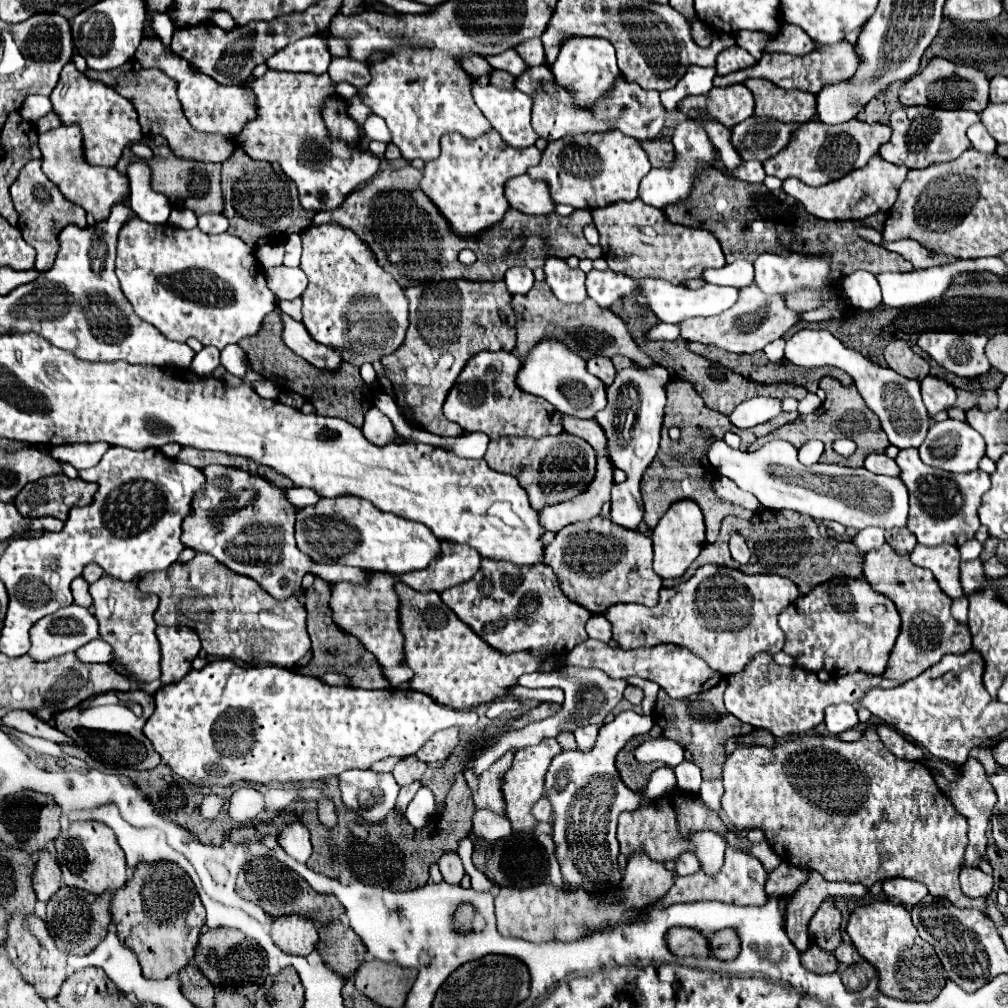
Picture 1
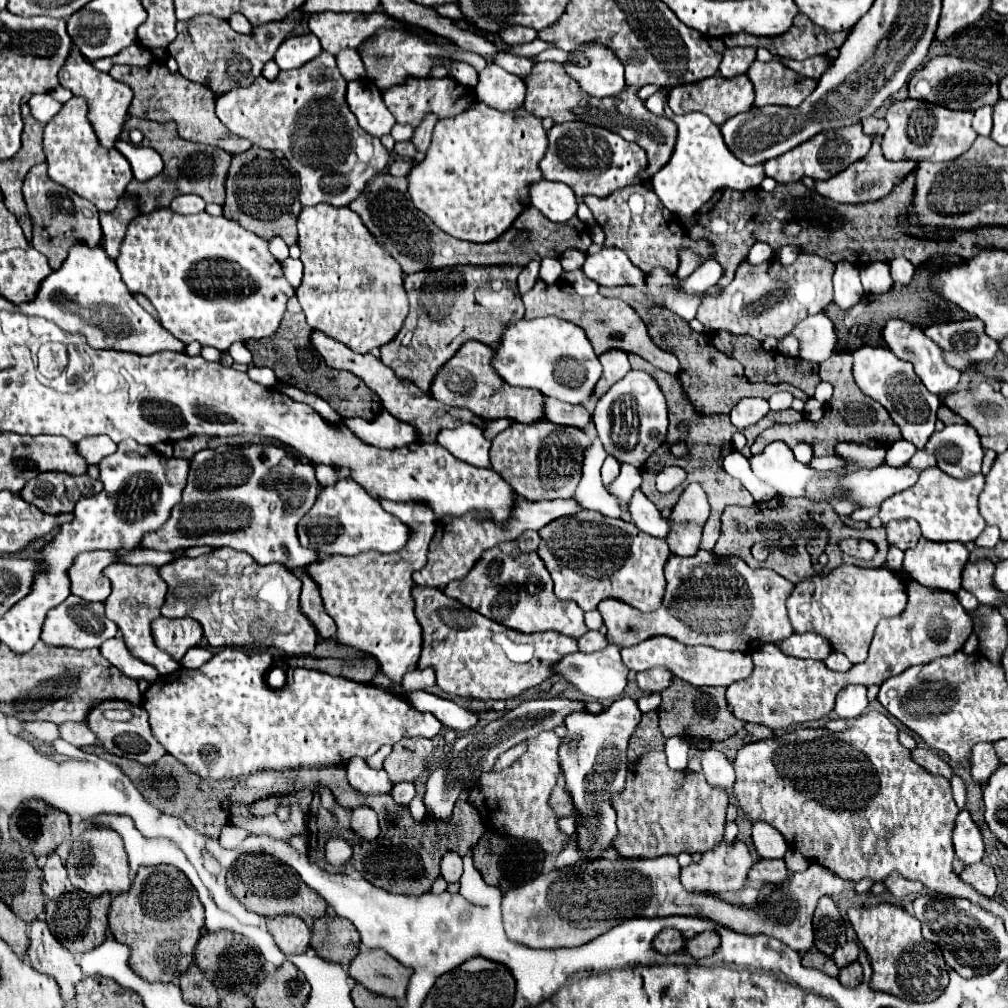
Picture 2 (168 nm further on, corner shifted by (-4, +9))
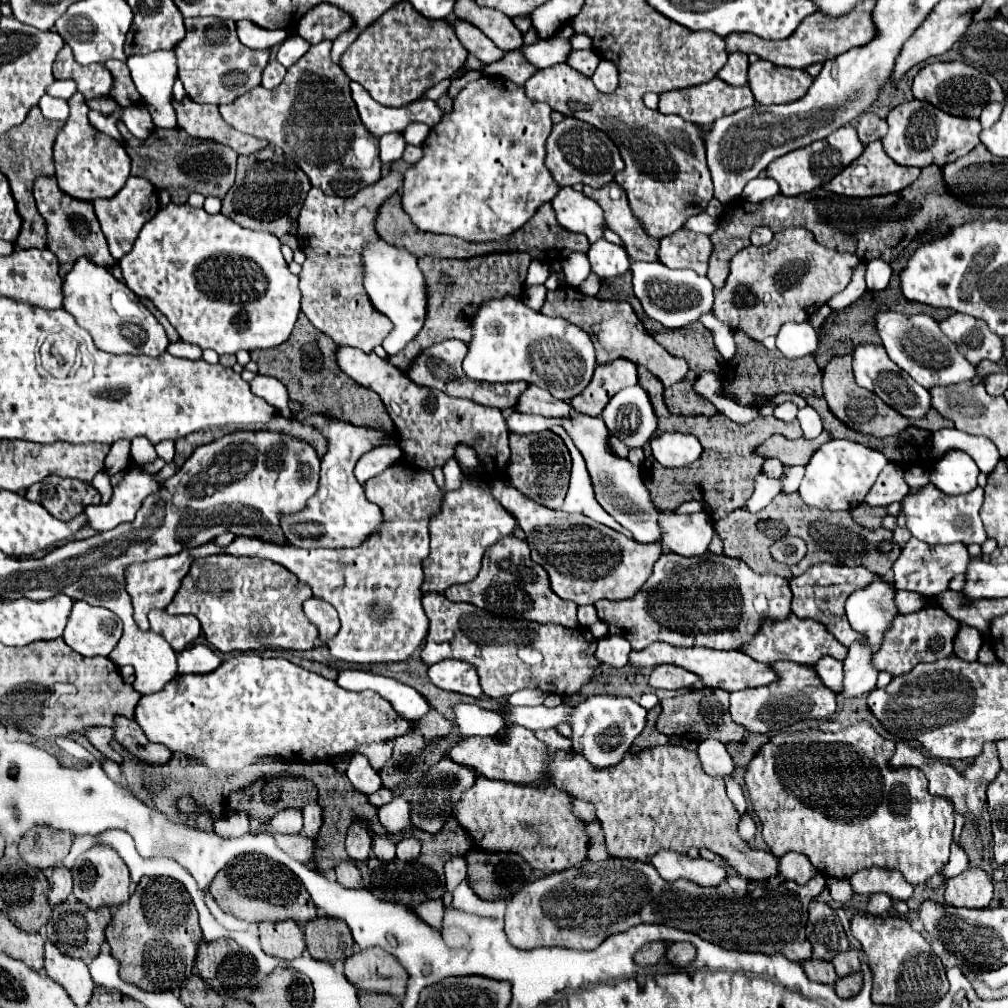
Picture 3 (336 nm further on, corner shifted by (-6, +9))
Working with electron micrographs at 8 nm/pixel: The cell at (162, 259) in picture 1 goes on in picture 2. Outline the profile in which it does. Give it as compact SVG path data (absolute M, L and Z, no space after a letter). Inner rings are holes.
M154 209L148 215L138 215L128 225L120 255L116 259L122 281L130 293L142 293L158 311L162 327L186 345L200 341L220 351L228 351L234 341L272 337L286 311L286 301L294 289L284 279L282 265L268 251L268 243L246 231L236 221L212 217L206 211L198 215L176 215L170 209Z

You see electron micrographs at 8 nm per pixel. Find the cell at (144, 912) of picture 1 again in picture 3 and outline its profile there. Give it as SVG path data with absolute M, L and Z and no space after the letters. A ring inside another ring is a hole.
M144 877L138 883L134 895L118 907L116 915L106 927L106 941L110 945L110 953L120 961L120 977L126 983L134 983L136 987L142 987L144 991L180 989L182 983L186 983L186 979L192 973L200 939L202 939L202 931L198 925L198 911L192 905L190 895L178 881L168 877Z

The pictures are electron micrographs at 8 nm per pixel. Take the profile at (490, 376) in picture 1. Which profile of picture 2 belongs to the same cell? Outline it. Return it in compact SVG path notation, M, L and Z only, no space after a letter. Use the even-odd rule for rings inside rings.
M468 341L464 343L458 353L440 369L432 383L432 397L450 405L450 407L464 407L470 409L476 417L482 419L512 419L518 423L536 423L544 419L544 395L536 389L526 387L512 387L492 371L492 355L494 349L480 343Z

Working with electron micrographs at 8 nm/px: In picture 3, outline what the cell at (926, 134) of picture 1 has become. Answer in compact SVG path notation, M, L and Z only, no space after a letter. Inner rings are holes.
M908 101L892 109L886 117L888 121L888 133L882 137L884 151L888 157L892 157L898 165L908 165L908 167L928 167L928 165L946 165L952 163L966 153L970 153L978 143L978 135L982 131L978 119L968 119L968 117L954 117L948 115L926 101Z

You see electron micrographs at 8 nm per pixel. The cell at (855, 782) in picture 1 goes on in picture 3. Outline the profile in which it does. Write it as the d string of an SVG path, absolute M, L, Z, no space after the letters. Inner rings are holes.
M860 721L852 727L846 727L842 731L836 733L824 733L824 731L794 731L794 733L778 733L772 735L770 741L766 745L760 747L758 755L750 761L748 769L746 769L746 785L748 785L748 793L754 805L754 813L758 815L760 823L762 823L762 835L766 845L770 847L770 853L776 857L782 857L788 851L796 851L802 853L810 859L810 863L826 877L838 877L838 879L848 879L850 875L854 875L860 869L866 867L888 867L888 869L896 869L904 875L904 879L912 885L920 885L926 879L930 879L934 873L938 873L946 863L948 863L948 855L950 855L950 843L952 843L952 829L954 829L954 809L952 803L942 799L942 797L934 797L928 793L928 779L924 777L924 773L920 769L914 767L902 767L902 769L892 769L888 765L888 761L894 755L894 741L880 737L870 723Z

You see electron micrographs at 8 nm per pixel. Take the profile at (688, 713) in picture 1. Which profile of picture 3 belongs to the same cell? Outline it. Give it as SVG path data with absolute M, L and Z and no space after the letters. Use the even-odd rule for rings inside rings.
M700 689L700 691L684 693L674 699L664 699L662 713L656 721L656 729L668 737L678 735L678 737L686 737L690 741L702 741L702 739L714 737L722 743L732 743L732 741L740 741L744 737L744 729L738 727L738 723L734 723L730 717L728 693L722 689Z

